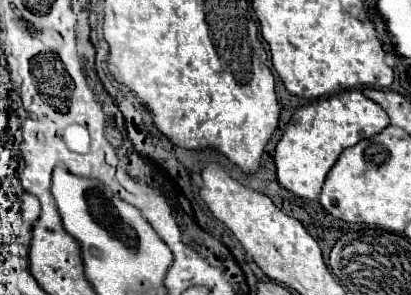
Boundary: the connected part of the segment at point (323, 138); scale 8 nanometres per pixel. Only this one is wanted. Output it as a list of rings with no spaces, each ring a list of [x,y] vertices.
[[[359,90],[341,92],[299,108],[287,124],[285,134],[275,150],[279,184],[291,190],[295,196],[319,200],[323,180],[335,166],[335,160],[339,160],[341,152],[349,146],[355,146],[363,138],[379,134],[387,126],[389,116],[383,112],[383,108],[365,98]]]

